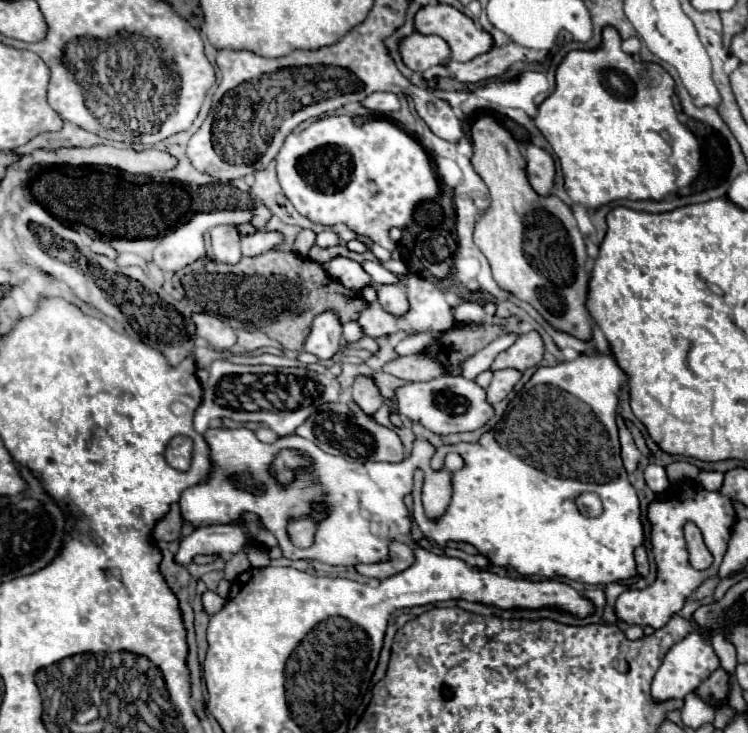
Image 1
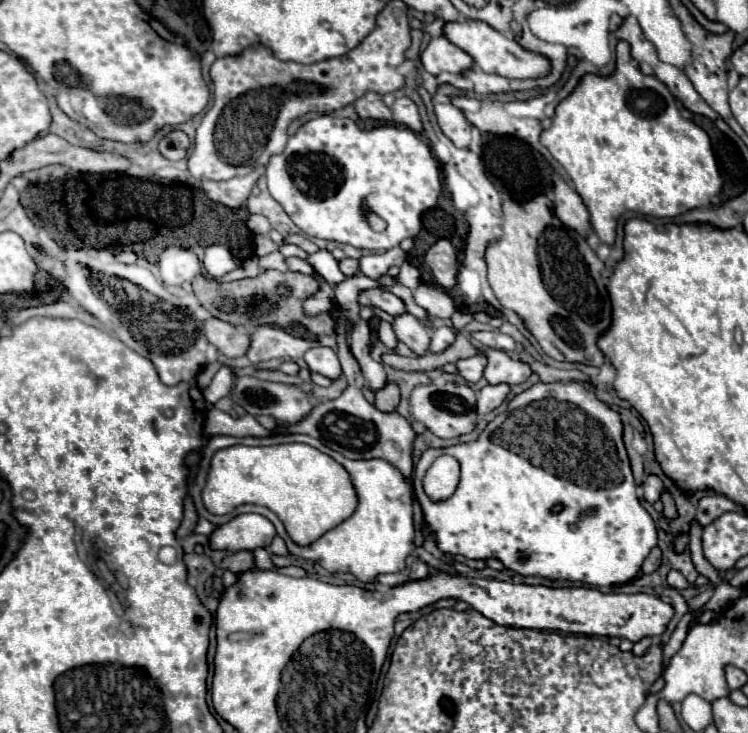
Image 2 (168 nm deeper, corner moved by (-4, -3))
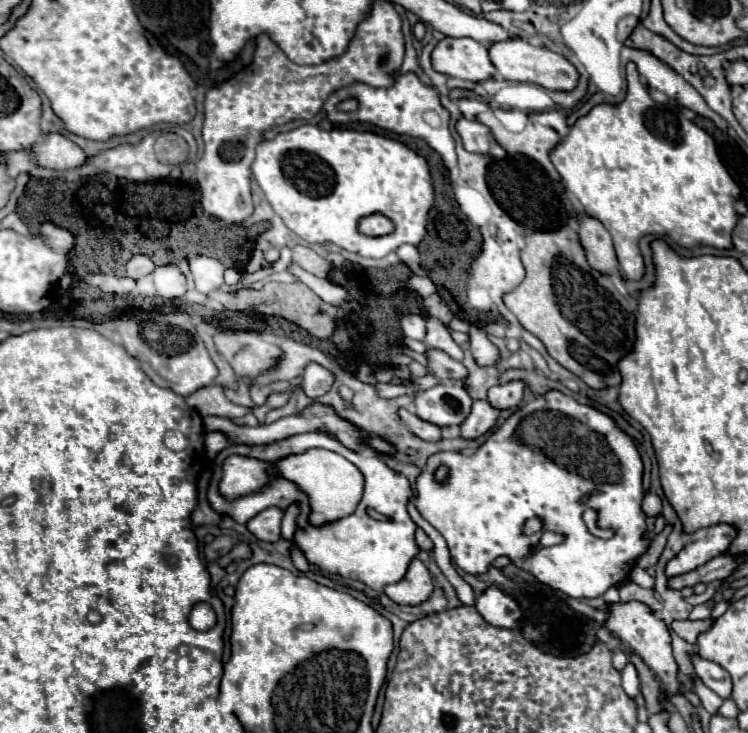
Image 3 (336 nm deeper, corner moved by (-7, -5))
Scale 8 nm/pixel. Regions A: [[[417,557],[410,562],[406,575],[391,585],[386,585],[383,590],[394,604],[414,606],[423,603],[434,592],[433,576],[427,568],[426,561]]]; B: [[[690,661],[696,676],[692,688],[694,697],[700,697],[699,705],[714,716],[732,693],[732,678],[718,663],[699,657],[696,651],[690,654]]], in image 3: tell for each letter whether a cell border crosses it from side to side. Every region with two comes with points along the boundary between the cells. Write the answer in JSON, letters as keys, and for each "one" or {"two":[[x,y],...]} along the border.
{"A":"one","B":{"two":[[696,677],[710,688],[723,699]]}}

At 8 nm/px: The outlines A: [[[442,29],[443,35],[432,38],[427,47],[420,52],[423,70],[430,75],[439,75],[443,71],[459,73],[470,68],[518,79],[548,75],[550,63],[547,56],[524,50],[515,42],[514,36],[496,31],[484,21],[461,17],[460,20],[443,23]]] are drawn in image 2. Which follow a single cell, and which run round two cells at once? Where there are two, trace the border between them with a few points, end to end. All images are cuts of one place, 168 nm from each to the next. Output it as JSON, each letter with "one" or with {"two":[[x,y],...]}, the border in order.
{"A":{"two":[[442,36],[445,36],[468,54],[472,67]]}}

